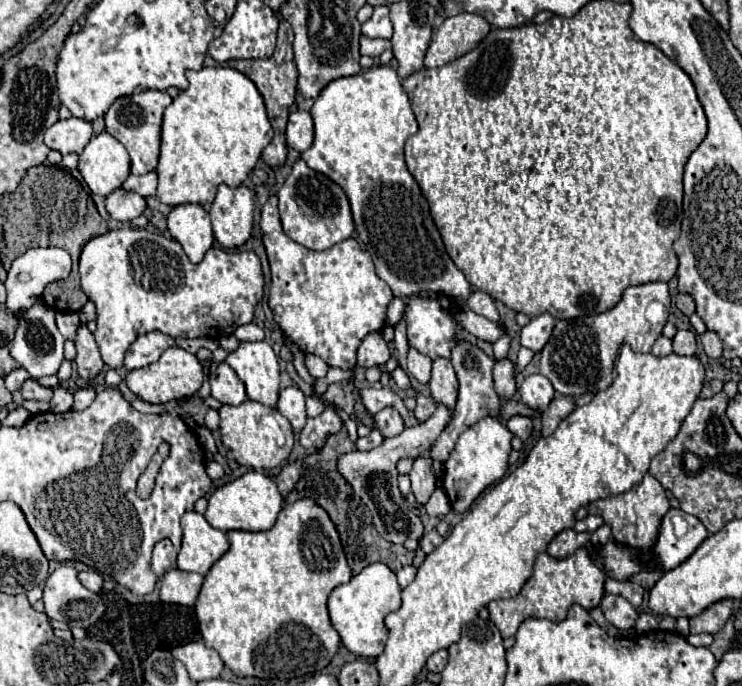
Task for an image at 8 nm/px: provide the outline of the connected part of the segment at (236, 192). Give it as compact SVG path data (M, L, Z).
M221 184L217 188L217 196L211 204L211 224L215 240L223 248L239 248L243 246L253 228L253 192L247 186L229 188Z

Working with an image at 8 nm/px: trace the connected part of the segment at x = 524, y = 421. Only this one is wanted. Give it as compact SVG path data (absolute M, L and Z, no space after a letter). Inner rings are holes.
M511 416L511 420L507 420L507 428L521 440L527 440L531 436L533 424L529 416Z

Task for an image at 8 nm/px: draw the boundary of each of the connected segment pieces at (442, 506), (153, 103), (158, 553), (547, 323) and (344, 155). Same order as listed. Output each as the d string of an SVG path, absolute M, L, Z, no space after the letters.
M437 488L437 490L431 494L431 498L429 498L429 502L425 504L425 508L427 508L427 514L429 514L429 516L443 518L443 516L451 510L449 498L447 498L445 490L443 490L443 488Z
M147 90L141 94L131 94L117 98L105 114L107 132L117 138L131 156L131 174L147 174L157 168L159 140L161 140L161 118L163 110L171 104L171 96L159 90Z
M171 540L157 542L153 548L153 562L151 562L153 572L161 578L167 570L171 570L175 566L175 558L177 558L177 552L175 552Z
M541 314L531 318L531 322L527 326L523 326L521 330L521 346L533 350L533 352L541 352L541 348L547 344L551 332L555 328L555 318L551 314Z
M373 66L363 74L333 80L321 90L311 108L311 116L315 122L315 140L301 158L305 158L309 168L323 172L345 190L355 230L373 258L377 276L389 284L397 298L407 298L415 292L443 292L457 304L463 304L471 294L471 284L445 252L441 234L429 214L429 202L405 164L403 146L407 138L417 132L417 120L397 72L391 66Z

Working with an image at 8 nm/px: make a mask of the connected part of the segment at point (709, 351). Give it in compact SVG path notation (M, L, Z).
M707 330L705 334L701 334L701 342L703 342L703 350L709 358L721 358L721 350L723 350L723 342L719 340L719 336L711 330Z

